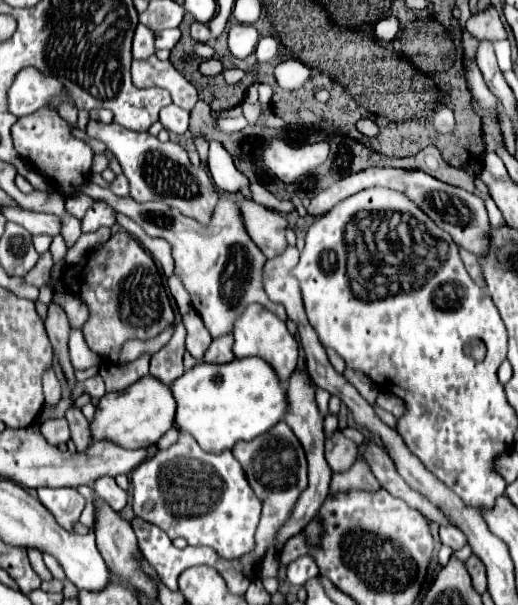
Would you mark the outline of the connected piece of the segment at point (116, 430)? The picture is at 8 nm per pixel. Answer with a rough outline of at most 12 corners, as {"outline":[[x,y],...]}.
{"outline":[[152,375],[106,393],[92,441],[154,445],[172,425],[170,385]]}

